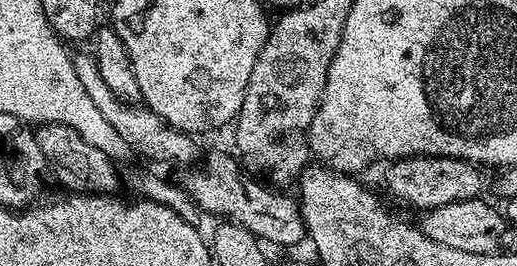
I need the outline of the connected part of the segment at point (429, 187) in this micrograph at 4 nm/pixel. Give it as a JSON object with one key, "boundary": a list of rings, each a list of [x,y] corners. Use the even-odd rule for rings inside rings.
{"boundary":[[[423,156],[418,158],[398,158],[392,163],[393,166],[385,174],[385,182],[389,185],[389,190],[401,202],[406,202],[409,206],[414,206],[418,212],[426,212],[439,208],[441,205],[451,204],[452,201],[465,201],[468,198],[476,198],[482,193],[485,182],[481,179],[483,173],[480,165],[472,162],[464,162],[462,158],[443,158],[441,156]]]}

